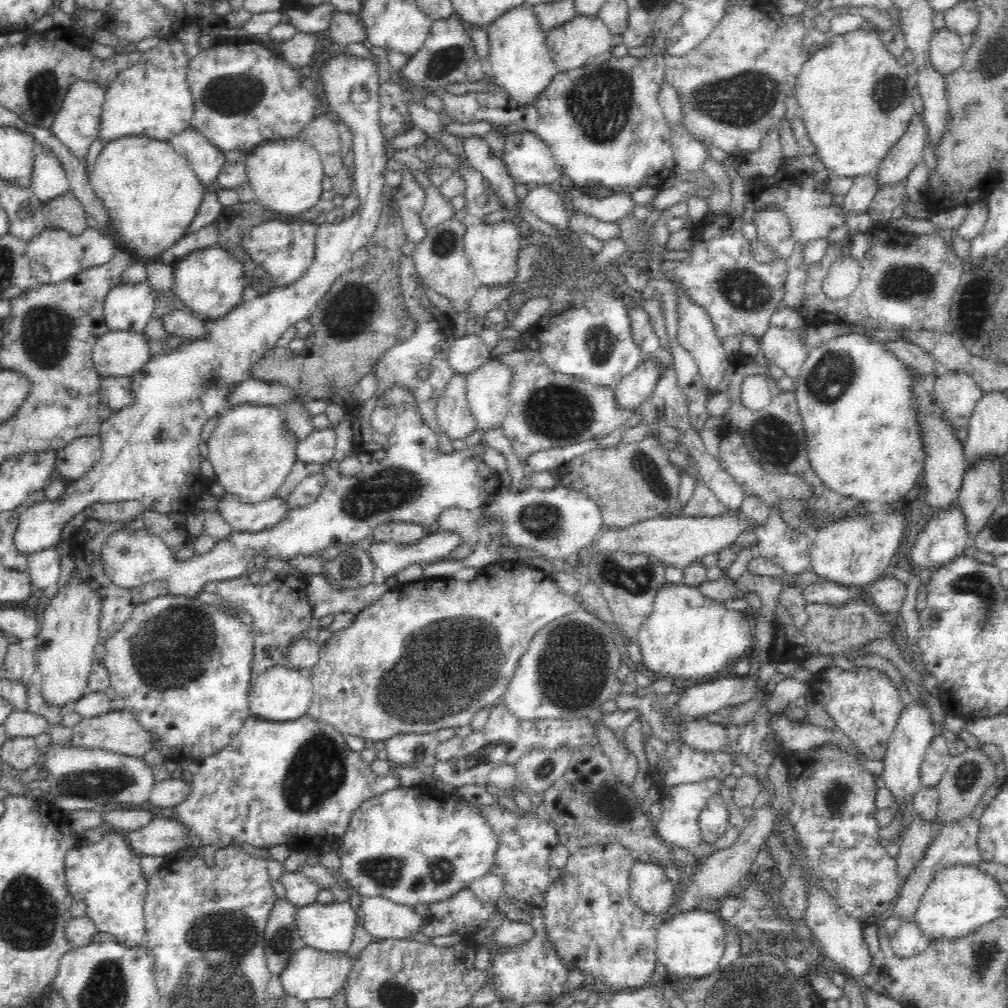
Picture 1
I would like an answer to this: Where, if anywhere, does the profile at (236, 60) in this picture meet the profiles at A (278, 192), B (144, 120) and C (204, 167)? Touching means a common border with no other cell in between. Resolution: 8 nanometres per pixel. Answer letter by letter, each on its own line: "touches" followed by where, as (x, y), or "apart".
A: touches (269, 140)
B: touches (190, 92)
C: touches (208, 138)

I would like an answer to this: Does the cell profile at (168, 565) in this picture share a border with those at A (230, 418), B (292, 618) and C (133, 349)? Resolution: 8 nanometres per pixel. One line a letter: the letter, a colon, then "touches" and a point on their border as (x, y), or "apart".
A: touches (286, 477)
B: touches (223, 580)
C: apart

